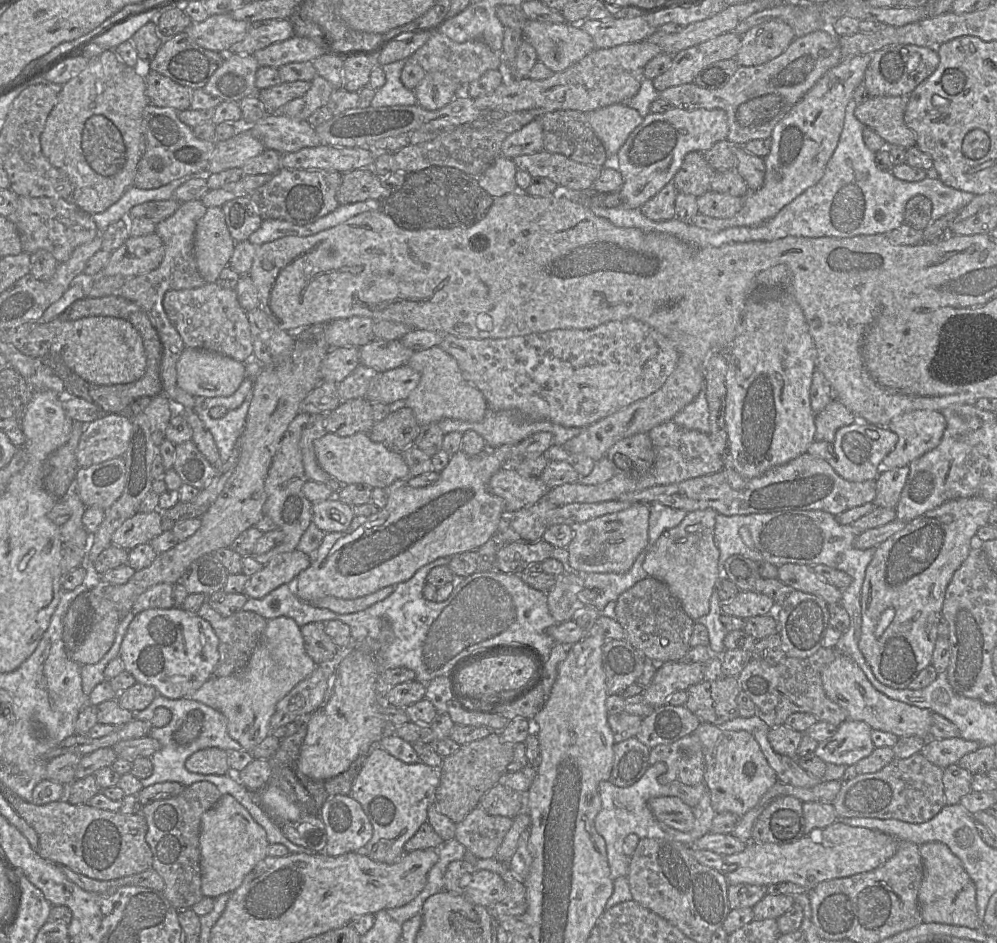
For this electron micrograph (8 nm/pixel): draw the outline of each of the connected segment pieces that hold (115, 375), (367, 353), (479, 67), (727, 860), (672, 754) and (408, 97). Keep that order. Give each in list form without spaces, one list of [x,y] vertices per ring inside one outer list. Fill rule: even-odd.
[[[89,316],[72,321],[54,319],[51,322],[29,322],[2,333],[4,340],[22,354],[41,359],[44,356],[59,357],[80,378],[90,385],[127,384],[139,380],[146,368],[146,355],[139,332],[122,318]]]
[[[374,339],[360,349],[360,364],[383,373],[403,365],[415,353],[406,348],[400,340]]]
[[[434,31],[427,42],[416,50],[408,59],[419,64],[428,72],[441,71],[467,85],[481,77],[488,70],[500,67],[501,52],[494,52],[486,43],[480,40],[470,40],[462,43],[455,42],[438,31]]]
[[[836,820],[788,844],[750,841],[743,851],[724,856],[724,875],[728,885],[746,883],[769,886],[792,882],[812,889],[826,880],[874,870],[895,854],[898,844],[897,838],[879,830],[850,826]]]
[[[695,733],[650,749],[649,765],[657,762],[664,762],[667,766],[667,772],[658,777],[660,784],[674,781],[685,785],[704,783],[705,760],[702,744]]]
[[[399,60],[381,66],[385,74],[385,84],[375,91],[370,107],[418,105],[414,91],[407,89],[400,80],[405,61]]]

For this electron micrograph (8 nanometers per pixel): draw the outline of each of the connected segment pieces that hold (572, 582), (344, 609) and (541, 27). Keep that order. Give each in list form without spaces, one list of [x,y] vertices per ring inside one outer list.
[[[578,572],[558,576],[556,584],[548,591],[548,608],[557,623],[575,618],[585,605],[578,594],[585,588],[584,576]]]
[[[396,585],[387,586],[372,594],[355,599],[341,599],[333,596],[326,596],[311,604],[319,608],[329,609],[337,614],[355,613],[365,610],[390,596],[394,592],[395,586]]]
[[[527,20],[523,39],[529,42],[537,53],[537,59],[554,73],[563,72],[596,49],[593,38],[579,24],[550,24]]]

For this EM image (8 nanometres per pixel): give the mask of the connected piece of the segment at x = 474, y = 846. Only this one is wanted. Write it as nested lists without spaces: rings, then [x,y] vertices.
[[[478,805],[456,824],[454,838],[476,858],[493,858],[512,823],[513,819],[490,815]]]

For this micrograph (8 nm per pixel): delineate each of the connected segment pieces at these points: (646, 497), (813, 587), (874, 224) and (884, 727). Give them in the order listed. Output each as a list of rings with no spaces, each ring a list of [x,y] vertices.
[[[806,452],[785,464],[771,468],[759,477],[745,478],[733,467],[725,466],[713,474],[625,493],[618,500],[644,504],[661,503],[687,512],[712,508],[726,516],[783,510],[821,510],[836,516],[856,506],[873,502],[876,494],[876,480],[845,480],[826,460]]]
[[[783,564],[778,567],[778,579],[795,590],[821,597],[827,604],[841,602],[842,590],[819,577],[803,564]]]
[[[851,100],[845,110],[845,119],[844,119],[844,125],[843,130],[841,132],[839,142],[837,144],[837,147],[829,159],[826,168],[825,173],[822,177],[822,179],[815,184],[814,186],[808,188],[806,191],[804,191],[801,195],[799,195],[795,200],[793,200],[790,204],[785,206],[774,218],[768,220],[767,222],[759,225],[759,226],[753,226],[753,227],[734,227],[729,228],[723,231],[710,231],[710,235],[704,235],[703,236],[703,243],[704,239],[707,238],[707,243],[722,243],[723,241],[729,240],[728,242],[733,242],[732,244],[736,244],[738,242],[753,242],[753,241],[774,241],[778,239],[782,239],[789,236],[795,236],[795,237],[810,237],[810,238],[819,238],[819,237],[853,237],[858,235],[871,235],[871,234],[888,234],[890,231],[896,229],[900,225],[904,223],[904,215],[905,215],[905,207],[907,202],[916,195],[923,195],[930,199],[932,203],[932,212],[931,212],[931,219],[932,221],[937,220],[949,213],[957,212],[959,209],[967,205],[973,198],[974,194],[962,190],[958,190],[955,188],[952,188],[950,186],[945,185],[938,177],[937,178],[924,178],[923,180],[911,182],[911,181],[905,181],[896,178],[890,171],[883,171],[881,170],[875,162],[875,153],[872,152],[864,143],[862,132],[864,129],[864,125],[855,117],[854,111],[855,108],[858,105],[855,101]]]
[[[844,651],[822,670],[821,680],[827,697],[847,713],[848,719],[863,721],[872,729],[893,733],[898,737],[930,738],[929,728],[933,712],[891,699],[878,691],[859,665]]]

